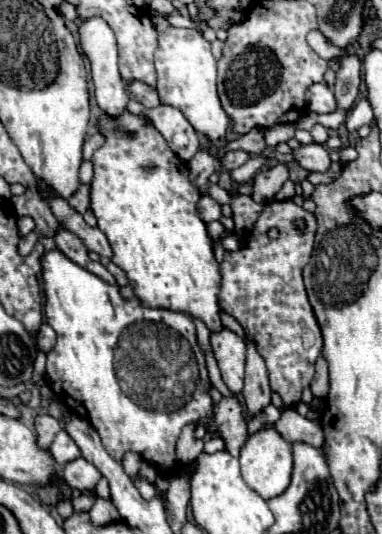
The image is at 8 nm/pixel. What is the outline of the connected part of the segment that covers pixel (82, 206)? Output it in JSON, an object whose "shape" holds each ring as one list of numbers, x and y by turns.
{"shape":[[80,184,78,192,68,200,78,212,86,212,90,206,90,184]]}

